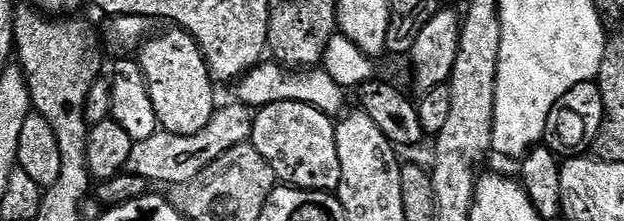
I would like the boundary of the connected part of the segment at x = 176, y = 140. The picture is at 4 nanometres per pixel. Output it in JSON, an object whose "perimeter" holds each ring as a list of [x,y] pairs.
{"perimeter":[[[240,103],[232,104],[226,109],[218,108],[211,123],[207,123],[203,131],[195,131],[195,135],[175,135],[158,131],[155,135],[151,135],[151,139],[136,142],[130,158],[125,163],[124,172],[146,177],[151,183],[162,181],[165,185],[178,185],[178,187],[188,185],[195,179],[195,175],[199,175],[199,171],[215,163],[219,155],[231,151],[231,147],[239,147],[250,140],[254,110]]]}

